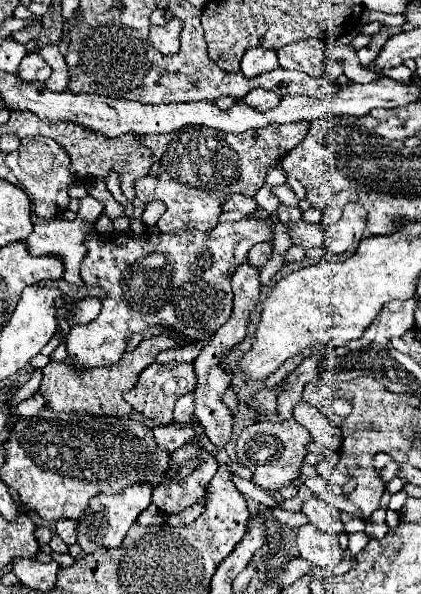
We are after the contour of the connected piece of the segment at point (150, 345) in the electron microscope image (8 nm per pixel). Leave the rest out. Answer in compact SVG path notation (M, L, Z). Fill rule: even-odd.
M156 335L150 339L140 341L134 351L128 351L116 365L106 369L84 369L76 373L68 363L48 363L44 367L44 377L40 383L38 393L46 399L46 407L52 411L62 413L76 413L76 415L90 415L90 417L124 417L132 411L132 407L124 401L124 393L136 385L136 377L146 369L160 351L176 347L180 341L164 335Z

